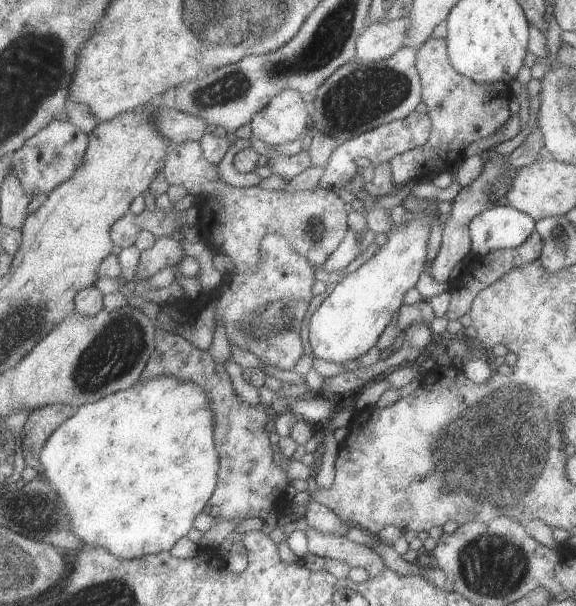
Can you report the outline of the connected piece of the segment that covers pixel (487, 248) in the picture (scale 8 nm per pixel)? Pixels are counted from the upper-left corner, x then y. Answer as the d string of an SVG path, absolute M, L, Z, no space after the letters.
M509 205L484 209L469 222L471 254L482 256L484 253L503 248L514 248L523 243L534 230L535 220L526 213Z

